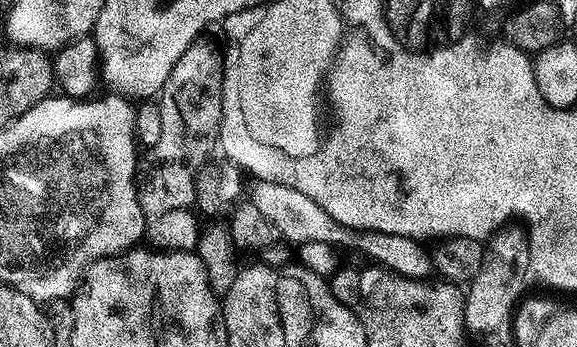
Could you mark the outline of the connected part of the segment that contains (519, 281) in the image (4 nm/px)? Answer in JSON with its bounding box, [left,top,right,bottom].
[463,225,531,331]

